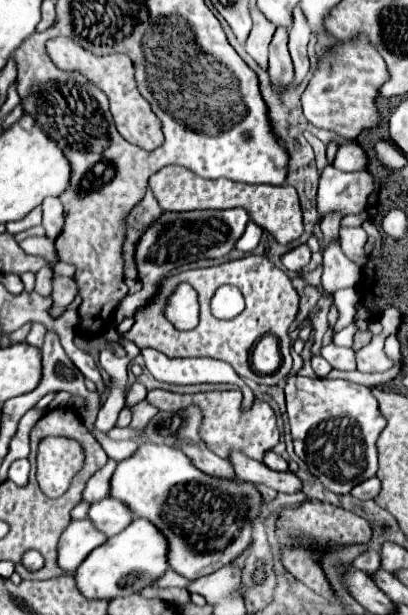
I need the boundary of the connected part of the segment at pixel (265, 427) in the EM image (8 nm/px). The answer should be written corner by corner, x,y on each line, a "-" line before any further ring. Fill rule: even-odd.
150,390
146,400
152,406
156,406
158,410
168,410
168,406
188,406
190,402
196,402
204,414
204,420
200,426
202,440
206,442
206,446
212,452
216,452
218,456
222,456
226,460
230,458
230,452
242,452
242,454
250,456
252,460
264,462
264,452
272,450
280,440
274,412
266,402
256,400
248,412
240,412
240,400
242,400
240,390
202,392
202,394
174,394
174,392
166,392
166,390

